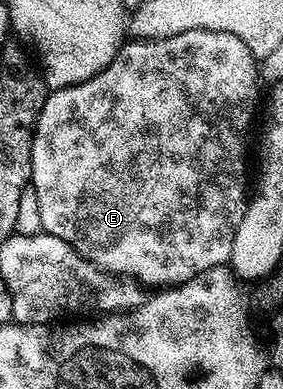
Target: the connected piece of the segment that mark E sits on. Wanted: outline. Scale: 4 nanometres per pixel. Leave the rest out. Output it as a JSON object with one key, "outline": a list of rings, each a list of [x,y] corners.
{"outline":[[[192,30],[172,38],[127,40],[109,67],[92,79],[47,92],[46,101],[38,110],[38,122],[34,125],[30,172],[30,185],[36,195],[36,203],[40,203],[42,232],[64,239],[64,243],[73,247],[81,257],[99,265],[107,273],[122,279],[133,279],[142,287],[183,285],[200,271],[227,264],[236,239],[236,227],[240,227],[240,219],[244,219],[248,204],[246,144],[250,141],[250,124],[258,113],[258,83],[259,58],[254,57],[236,35],[224,31]]]}

